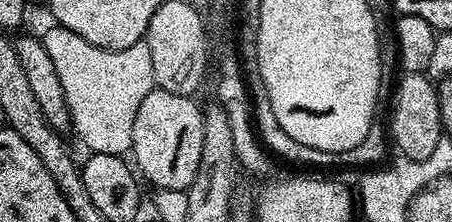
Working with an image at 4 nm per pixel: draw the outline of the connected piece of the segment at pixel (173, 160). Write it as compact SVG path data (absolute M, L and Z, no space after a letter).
M156 88L141 100L141 108L137 108L130 153L135 154L134 165L138 173L144 179L147 177L155 188L186 191L197 176L203 139L203 110L195 100L185 94Z

